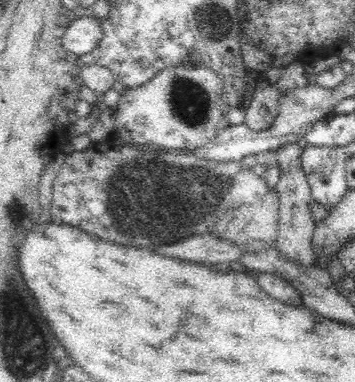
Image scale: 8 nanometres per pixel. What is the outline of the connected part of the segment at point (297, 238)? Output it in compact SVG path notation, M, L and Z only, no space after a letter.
M293 143L281 146L279 150L274 151L277 154L277 166L282 171L274 187L279 195L278 233L275 245L280 256L297 264L311 266L316 264L316 256L312 249L312 236L317 223L313 220L309 208L312 194L310 184L301 166L303 150L297 143Z

